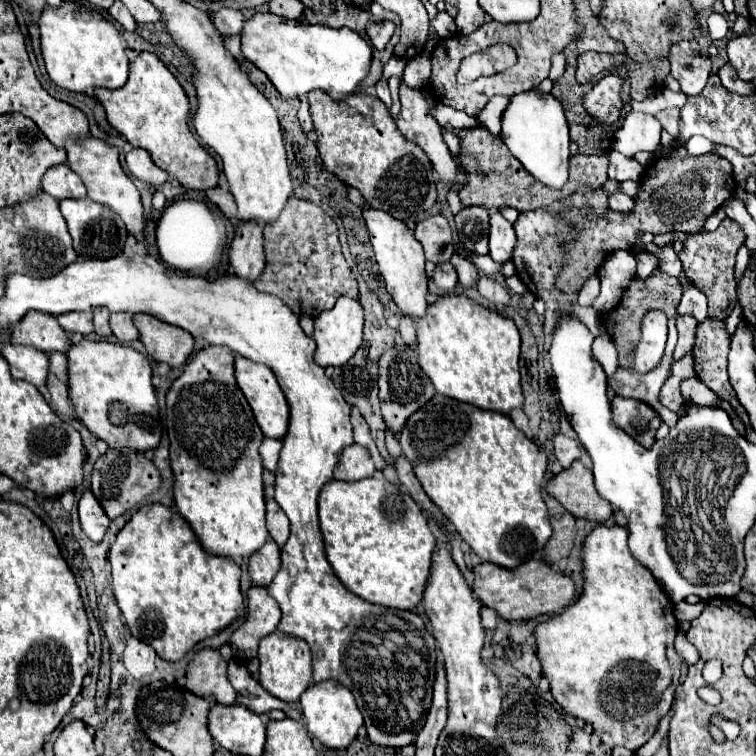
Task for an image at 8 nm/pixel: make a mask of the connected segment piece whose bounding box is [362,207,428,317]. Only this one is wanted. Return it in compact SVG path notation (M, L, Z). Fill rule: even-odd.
M362 209L362 217L366 221L372 247L376 251L376 261L380 267L380 275L386 281L386 291L392 295L394 303L400 307L404 315L422 317L426 313L426 293L428 293L428 277L425 272L425 256L420 243L414 239L414 233L406 227L404 221L394 219L388 211L382 209Z

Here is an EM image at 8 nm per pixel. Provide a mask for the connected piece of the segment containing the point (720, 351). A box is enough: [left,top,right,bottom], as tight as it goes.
[692,319,750,425]

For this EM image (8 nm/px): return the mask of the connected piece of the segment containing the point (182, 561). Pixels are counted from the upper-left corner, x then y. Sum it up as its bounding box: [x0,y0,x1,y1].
[108,503,244,661]

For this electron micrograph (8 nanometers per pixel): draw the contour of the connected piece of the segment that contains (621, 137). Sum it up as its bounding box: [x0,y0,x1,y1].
[612,111,660,157]

